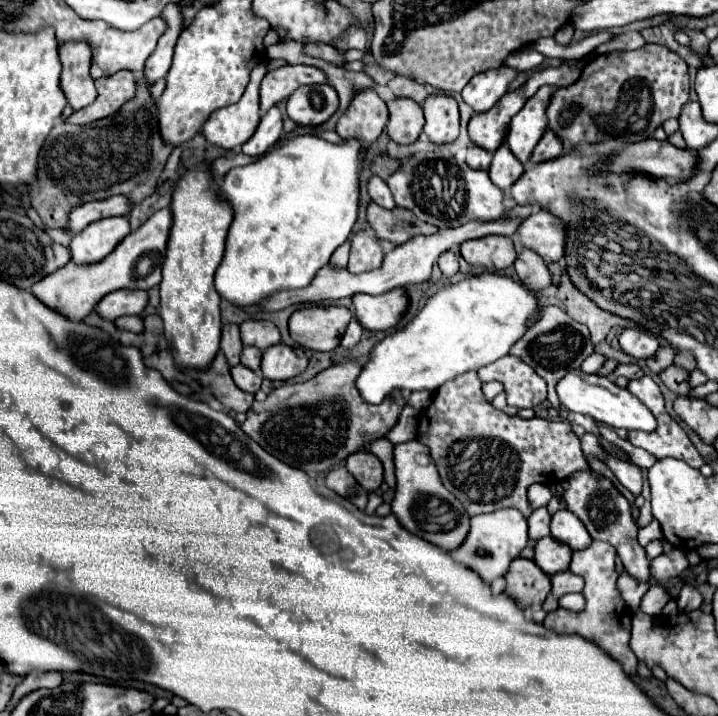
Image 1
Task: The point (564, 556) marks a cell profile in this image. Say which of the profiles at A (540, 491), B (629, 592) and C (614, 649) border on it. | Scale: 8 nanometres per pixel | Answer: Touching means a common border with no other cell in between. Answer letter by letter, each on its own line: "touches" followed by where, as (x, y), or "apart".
A: apart
B: apart
C: touches (570, 560)

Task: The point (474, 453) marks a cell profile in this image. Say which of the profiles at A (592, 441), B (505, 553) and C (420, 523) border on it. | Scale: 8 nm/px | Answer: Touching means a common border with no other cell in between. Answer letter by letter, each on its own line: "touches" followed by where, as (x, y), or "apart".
A: touches (581, 448)
B: touches (502, 508)
C: touches (440, 477)

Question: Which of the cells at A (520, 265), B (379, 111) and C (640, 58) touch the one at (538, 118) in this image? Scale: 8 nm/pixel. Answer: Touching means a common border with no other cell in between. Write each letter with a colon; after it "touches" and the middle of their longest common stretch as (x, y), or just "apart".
A: apart
B: apart
C: touches (547, 107)

